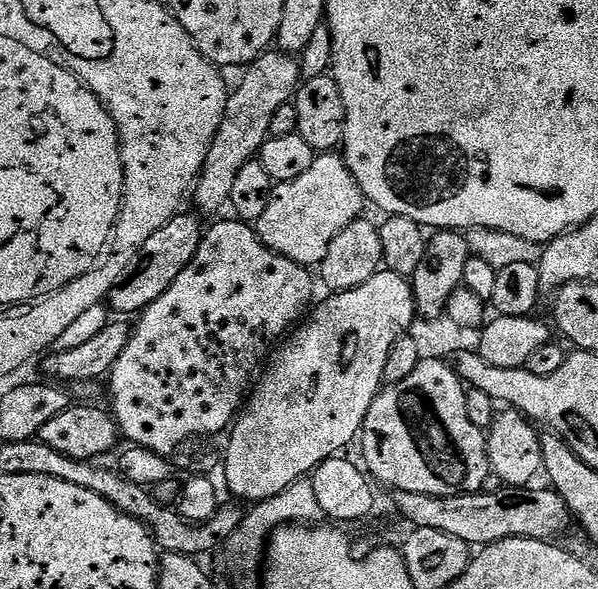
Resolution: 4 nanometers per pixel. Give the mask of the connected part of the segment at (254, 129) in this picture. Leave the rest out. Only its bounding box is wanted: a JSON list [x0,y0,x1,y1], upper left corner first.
[192,50,302,213]

